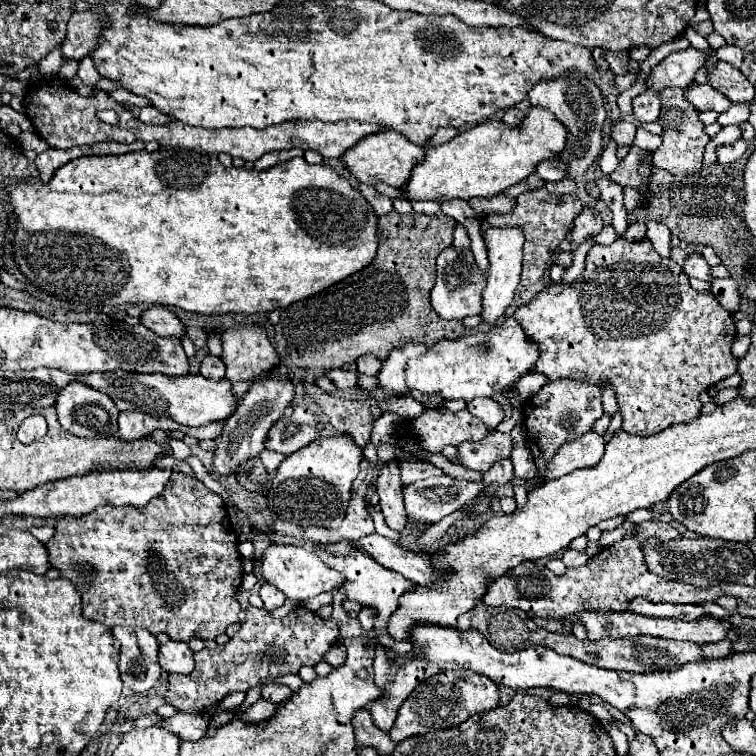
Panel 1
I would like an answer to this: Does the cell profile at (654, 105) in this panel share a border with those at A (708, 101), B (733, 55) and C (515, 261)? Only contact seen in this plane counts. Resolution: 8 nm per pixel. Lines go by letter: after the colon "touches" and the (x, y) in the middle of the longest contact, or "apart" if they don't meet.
A: apart
B: apart
C: apart

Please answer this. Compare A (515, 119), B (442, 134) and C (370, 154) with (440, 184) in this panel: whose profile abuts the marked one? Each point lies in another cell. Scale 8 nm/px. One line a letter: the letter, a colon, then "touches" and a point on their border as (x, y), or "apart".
A: touches (511, 125)
B: touches (444, 142)
C: touches (414, 168)

